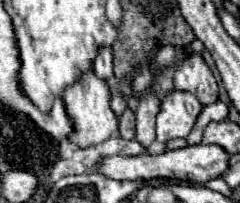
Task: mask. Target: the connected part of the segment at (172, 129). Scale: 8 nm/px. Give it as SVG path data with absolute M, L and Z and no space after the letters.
M172 90L162 98L160 112L156 116L156 140L168 142L170 138L186 138L202 110L202 104L194 94Z

